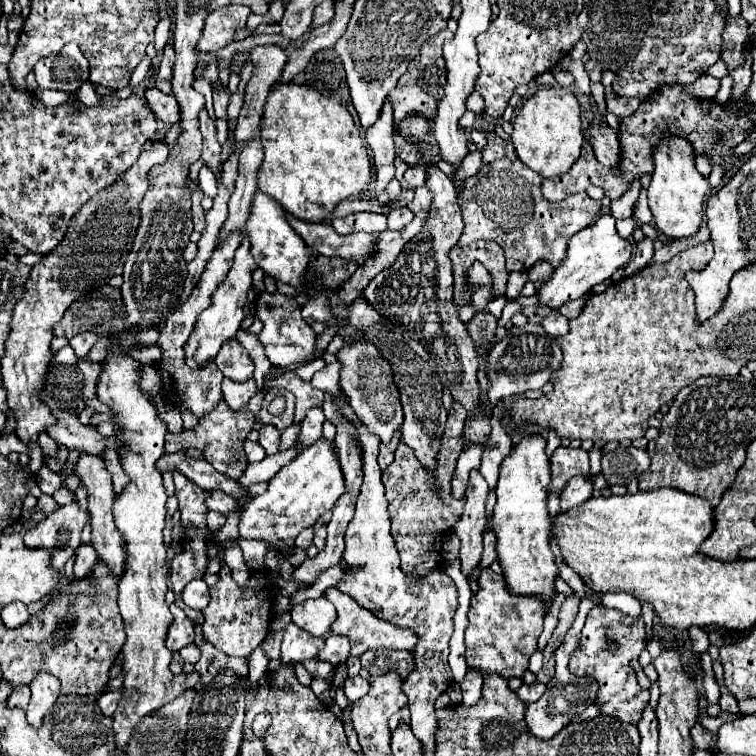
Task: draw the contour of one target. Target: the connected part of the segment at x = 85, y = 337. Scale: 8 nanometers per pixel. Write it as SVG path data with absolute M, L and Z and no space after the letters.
M80 333L80 335L74 335L70 339L70 347L74 349L74 353L78 357L86 357L88 351L92 349L92 345L98 341L98 335L92 335L92 333Z

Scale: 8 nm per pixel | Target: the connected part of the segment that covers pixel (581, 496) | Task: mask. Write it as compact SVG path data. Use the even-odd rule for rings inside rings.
M572 477L560 493L560 507L570 509L592 497L592 481L588 477Z

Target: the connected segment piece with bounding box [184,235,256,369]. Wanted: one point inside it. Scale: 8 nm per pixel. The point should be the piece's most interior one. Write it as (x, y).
(221, 320)

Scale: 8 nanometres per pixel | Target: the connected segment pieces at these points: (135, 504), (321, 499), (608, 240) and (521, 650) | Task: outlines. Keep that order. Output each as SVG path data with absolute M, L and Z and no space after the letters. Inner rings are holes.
M114 351L102 361L102 375L98 379L98 397L116 413L116 423L124 429L116 435L126 443L126 449L120 451L120 461L124 471L130 477L130 485L116 497L114 519L118 531L128 539L128 563L120 579L118 607L126 629L126 643L122 647L124 663L124 695L120 697L118 711L114 713L114 737L116 749L126 751L126 745L140 723L142 717L152 715L162 705L174 701L186 689L198 683L198 673L180 673L174 675L168 665L172 651L168 651L166 633L172 625L172 613L164 595L168 591L168 567L166 567L166 549L162 543L162 529L166 517L166 491L162 485L162 475L156 471L156 461L164 455L164 435L166 427L156 415L156 407L142 395L138 383L142 375L142 365L132 357Z
M318 439L308 449L302 449L292 463L282 467L262 495L250 499L244 505L238 527L240 539L264 541L268 551L278 551L278 541L294 547L298 533L306 527L312 527L324 511L332 509L342 493L344 479L334 447L326 439Z
M602 215L594 225L586 227L584 231L578 231L570 243L566 257L560 261L560 265L554 269L552 277L542 283L538 289L538 303L550 309L560 309L566 301L582 297L586 291L590 291L596 283L602 283L612 277L612 273L620 267L624 267L630 261L632 255L632 241L622 239L616 233L616 221L612 215Z
M484 569L480 573L480 589L472 595L466 627L466 661L468 667L482 675L500 675L504 679L522 677L528 669L528 659L536 651L536 641L542 633L544 615L540 615L540 603L536 599L520 599L520 595L508 595L504 581L498 573Z

